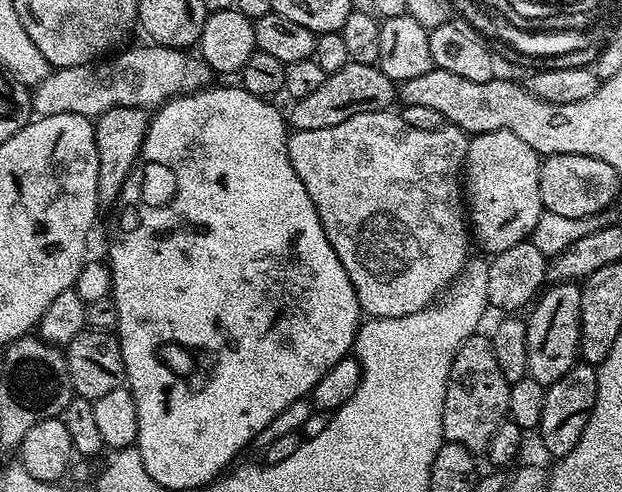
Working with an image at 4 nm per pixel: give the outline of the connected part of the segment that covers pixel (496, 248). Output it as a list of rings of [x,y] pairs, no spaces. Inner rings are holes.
[[[505,129],[477,133],[469,140],[468,154],[464,156],[462,193],[466,198],[466,213],[470,218],[470,233],[488,255],[507,251],[518,243],[531,238],[541,213],[545,212],[540,194],[541,154],[535,153],[518,135]]]

